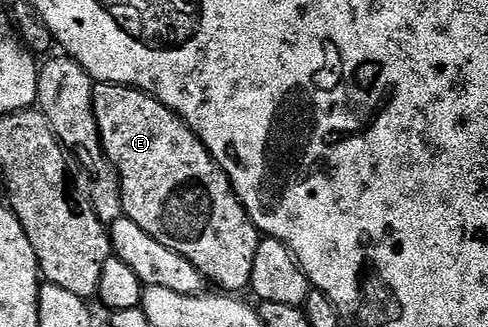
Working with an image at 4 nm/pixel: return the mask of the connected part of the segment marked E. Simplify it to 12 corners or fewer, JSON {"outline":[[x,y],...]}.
{"outline":[[94,85],[124,217],[222,291],[262,235],[197,133]]}

